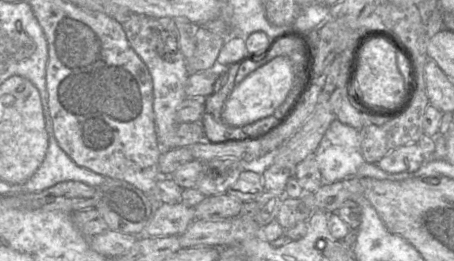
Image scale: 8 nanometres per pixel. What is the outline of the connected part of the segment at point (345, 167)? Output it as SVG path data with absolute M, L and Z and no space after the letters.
M335 119L326 130L315 158L324 183L335 183L356 176L365 162L359 130Z

